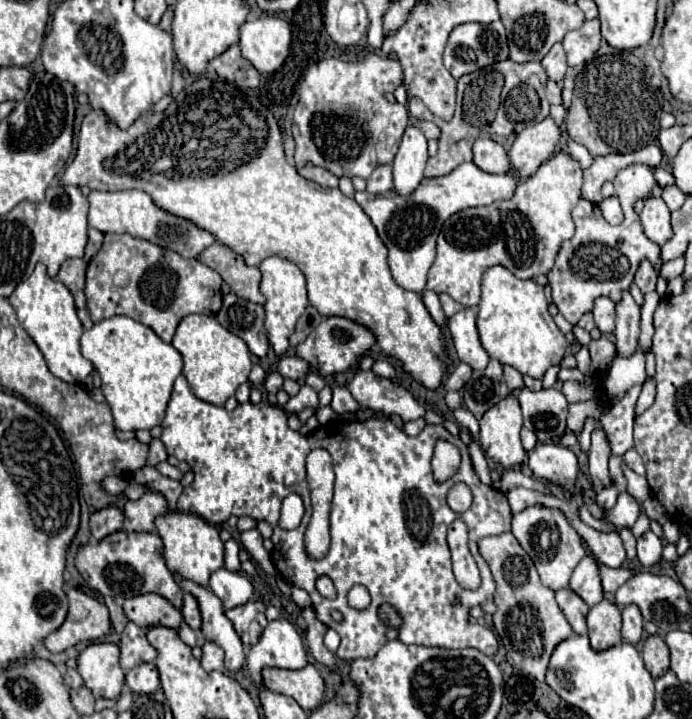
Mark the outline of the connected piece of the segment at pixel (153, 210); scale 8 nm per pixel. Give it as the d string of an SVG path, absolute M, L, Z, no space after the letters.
M91 190L89 204L91 204L89 226L101 230L103 234L129 232L135 238L145 238L157 246L169 248L169 250L181 254L183 258L197 258L207 246L211 246L215 242L215 236L211 232L195 226L193 222L189 222L185 218L173 216L167 210L159 208L151 200L151 196L147 192L141 192L141 190L121 190L121 192Z

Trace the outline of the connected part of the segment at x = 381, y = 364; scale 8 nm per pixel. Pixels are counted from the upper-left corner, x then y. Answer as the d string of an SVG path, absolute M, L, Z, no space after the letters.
M377 360L377 362L373 364L373 372L375 372L377 376L391 376L391 380L395 380L395 368L393 368L393 364L387 362L387 360Z

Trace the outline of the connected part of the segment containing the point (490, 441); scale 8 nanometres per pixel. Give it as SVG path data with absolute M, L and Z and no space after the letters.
M507 394L495 408L489 408L479 420L481 448L503 468L513 468L523 462L525 448L521 444L521 406L513 394Z

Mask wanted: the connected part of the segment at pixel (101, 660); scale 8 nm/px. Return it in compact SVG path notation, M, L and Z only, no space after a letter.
M111 642L89 644L77 656L77 672L95 698L117 698L125 682L119 668L119 646Z

